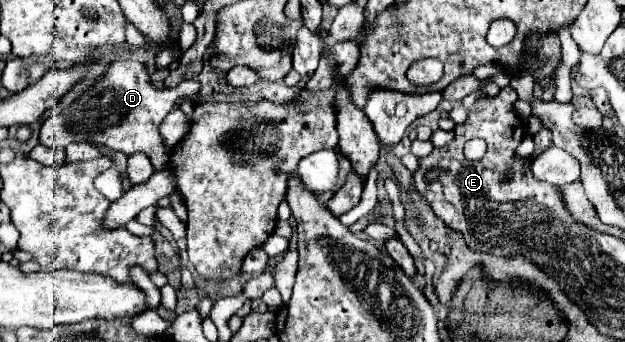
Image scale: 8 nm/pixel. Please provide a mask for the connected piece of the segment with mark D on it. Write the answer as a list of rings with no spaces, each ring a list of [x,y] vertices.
[[[112,60],[106,72],[94,80],[94,84],[82,92],[82,96],[62,110],[44,120],[40,128],[40,144],[48,148],[66,148],[74,142],[90,142],[106,146],[124,156],[144,152],[150,156],[150,162],[156,170],[166,168],[168,148],[162,144],[158,126],[164,116],[174,108],[178,98],[198,93],[199,84],[195,80],[184,80],[172,90],[158,90],[150,82],[150,74],[136,60]]]

